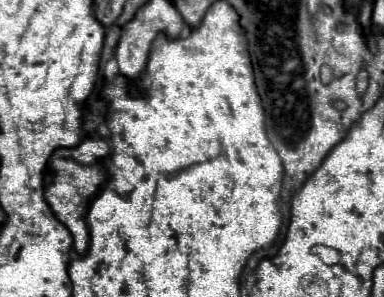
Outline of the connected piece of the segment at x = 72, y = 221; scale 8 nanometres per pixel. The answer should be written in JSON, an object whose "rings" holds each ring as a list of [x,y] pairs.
{"rings":[[[83,140],[77,148],[61,148],[55,150],[55,154],[51,156],[49,162],[49,182],[45,178],[45,198],[53,210],[53,214],[57,216],[57,220],[61,224],[67,226],[67,230],[73,236],[73,246],[75,252],[79,256],[83,256],[89,248],[89,228],[85,222],[85,214],[87,208],[91,204],[91,200],[97,196],[97,192],[101,190],[103,182],[107,180],[107,172],[101,166],[101,160],[107,158],[111,152],[109,144],[105,140]]]}

